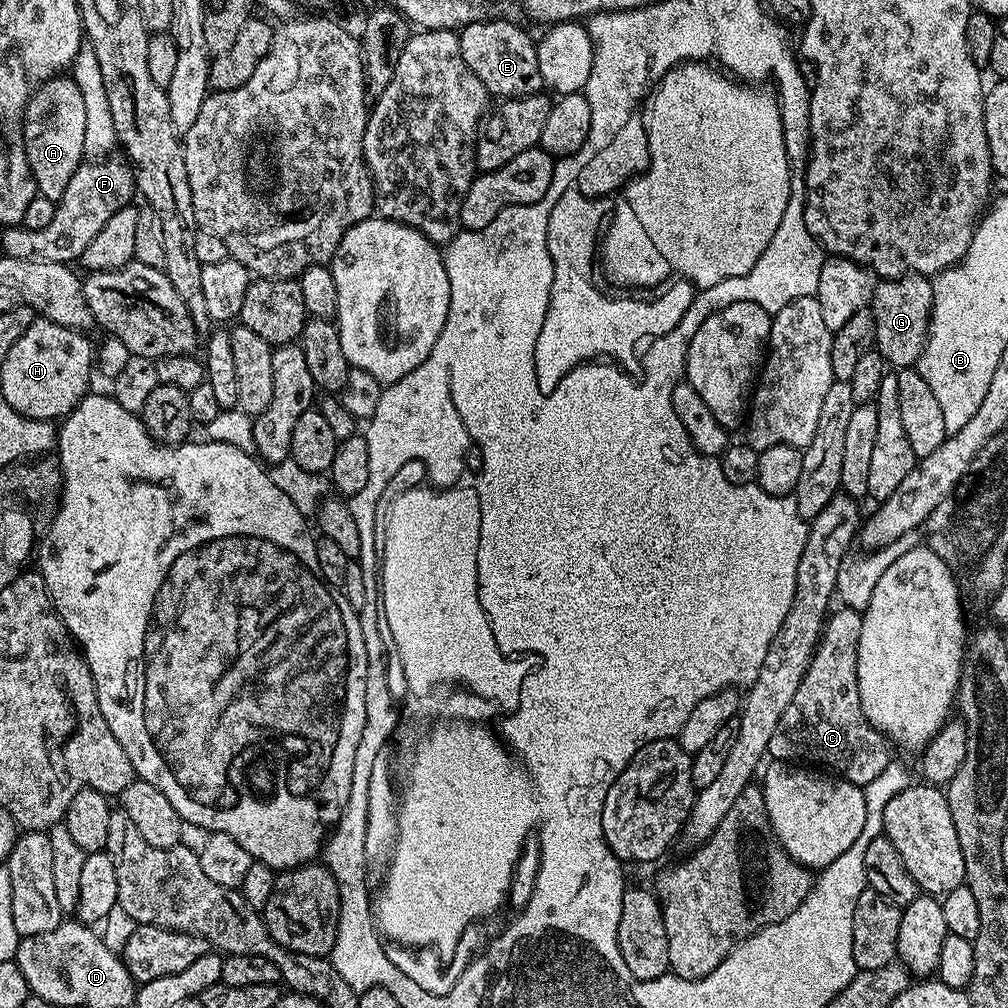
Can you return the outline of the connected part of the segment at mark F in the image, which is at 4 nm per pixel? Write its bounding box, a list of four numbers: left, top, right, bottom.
[3,152,137,265]

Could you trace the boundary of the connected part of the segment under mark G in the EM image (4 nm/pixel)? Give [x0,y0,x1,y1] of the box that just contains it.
[870,271,932,369]

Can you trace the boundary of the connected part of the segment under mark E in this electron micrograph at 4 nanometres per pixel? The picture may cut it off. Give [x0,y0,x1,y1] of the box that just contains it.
[458,18,544,97]

